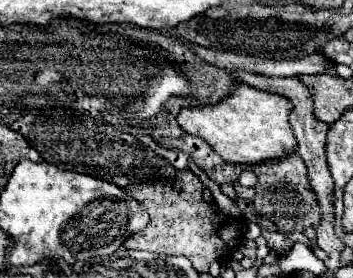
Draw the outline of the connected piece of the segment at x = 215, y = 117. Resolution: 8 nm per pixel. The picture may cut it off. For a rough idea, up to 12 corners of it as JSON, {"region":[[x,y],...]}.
{"region":[[234,81],[182,107],[184,133],[250,165],[296,149],[282,95]]}

